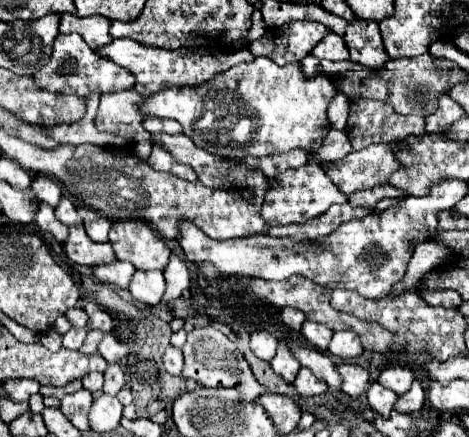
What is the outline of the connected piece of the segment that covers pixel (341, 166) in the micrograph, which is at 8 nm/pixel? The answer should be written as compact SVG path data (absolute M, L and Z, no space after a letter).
M378 143L378 145L370 145L370 147L362 149L362 151L352 151L352 153L348 153L342 161L328 163L324 171L326 171L326 175L334 181L334 185L336 185L344 195L350 195L350 193L362 191L362 189L366 189L366 187L388 185L390 175L392 175L394 169L398 169L398 165L400 165L396 153L398 153L398 149L396 149L392 143Z

